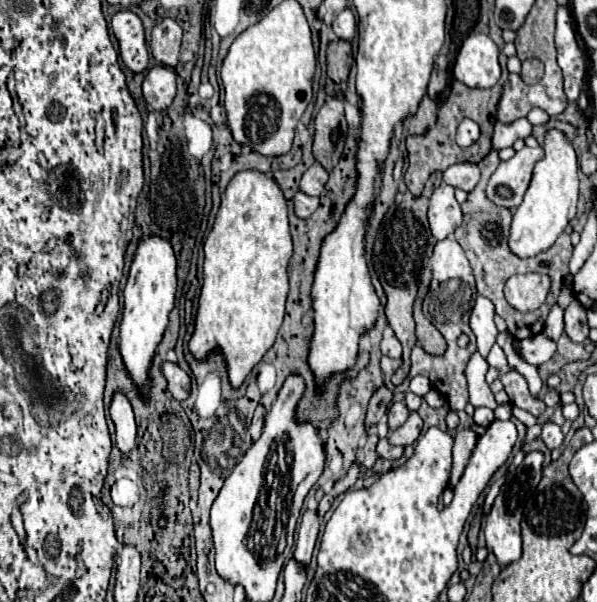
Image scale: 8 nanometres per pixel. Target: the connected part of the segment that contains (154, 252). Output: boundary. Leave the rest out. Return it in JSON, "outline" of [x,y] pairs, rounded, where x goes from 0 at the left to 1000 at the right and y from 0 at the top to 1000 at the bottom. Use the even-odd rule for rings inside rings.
{"outline":[[[246,389],[233,399],[223,439],[216,445],[216,462],[206,482],[209,505],[206,505],[199,581],[223,638],[236,651],[250,648],[250,628],[246,628],[250,605],[280,545],[283,518],[293,505],[293,478],[296,478],[293,449],[296,449],[296,432],[293,432],[286,405],[276,395],[263,389]]]}

